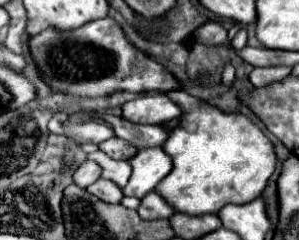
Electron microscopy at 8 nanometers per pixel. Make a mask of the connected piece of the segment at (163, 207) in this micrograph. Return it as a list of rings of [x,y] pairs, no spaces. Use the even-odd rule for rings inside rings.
[[[150,191],[150,195],[146,195],[138,207],[138,215],[142,219],[168,219],[172,213],[174,209],[154,191]]]

